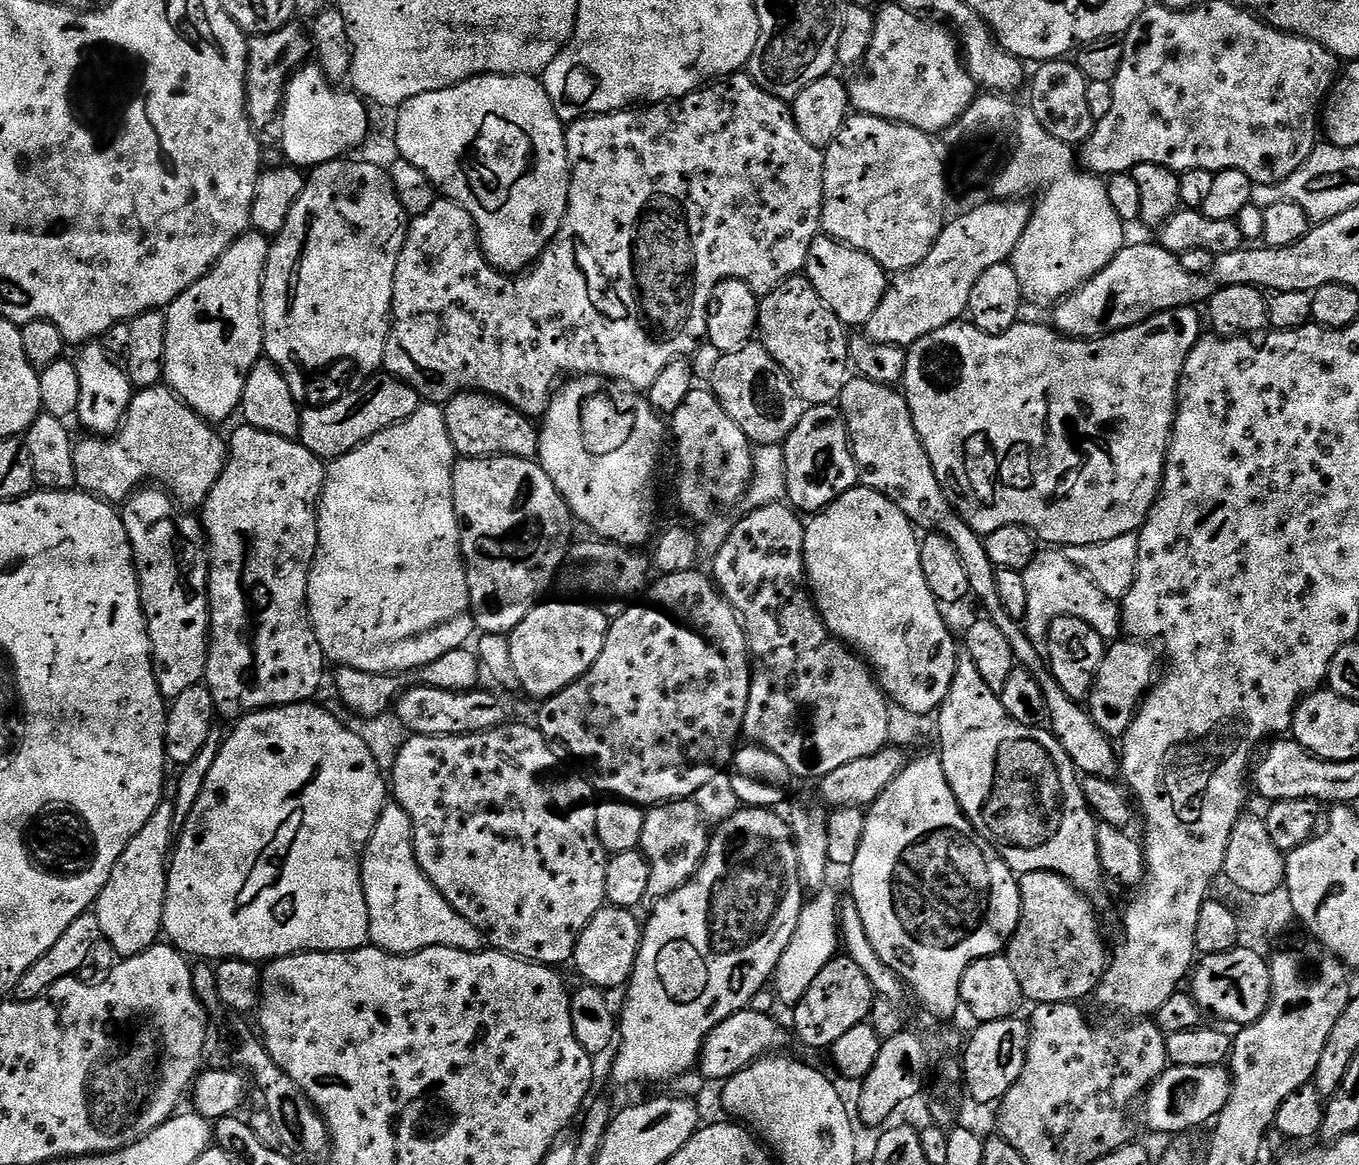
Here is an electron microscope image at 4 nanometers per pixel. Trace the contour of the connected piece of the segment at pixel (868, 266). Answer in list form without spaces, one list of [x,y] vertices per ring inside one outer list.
[[[827,234],[817,236],[810,246],[804,272],[814,290],[818,290],[818,298],[822,298],[822,302],[826,302],[828,309],[846,326],[867,325],[870,314],[878,310],[878,302],[882,302],[890,283],[889,273],[884,271],[881,264],[874,262],[874,258],[833,240]]]

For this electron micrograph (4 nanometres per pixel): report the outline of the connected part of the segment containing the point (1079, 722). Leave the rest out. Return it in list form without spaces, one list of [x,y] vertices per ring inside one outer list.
[[[852,378],[842,390],[838,407],[844,417],[844,425],[848,427],[848,440],[852,444],[856,467],[860,469],[859,483],[890,498],[890,502],[894,502],[894,506],[898,506],[898,510],[902,510],[902,514],[906,514],[908,521],[917,529],[925,533],[938,532],[954,544],[958,550],[958,558],[962,558],[962,566],[966,566],[971,595],[980,599],[981,606],[988,611],[985,612],[987,619],[992,620],[994,626],[1002,630],[1002,634],[1006,634],[1017,665],[1032,674],[1042,688],[1042,698],[1046,698],[1050,731],[1062,746],[1062,750],[1066,750],[1077,773],[1116,780],[1117,745],[1112,745],[1115,743],[1092,721],[1087,707],[1081,701],[1070,698],[1070,694],[1066,694],[1066,690],[1058,686],[1054,674],[1046,667],[1041,649],[1040,652],[1036,649],[1039,648],[1037,641],[1028,637],[1023,623],[1006,614],[1002,598],[998,598],[998,570],[986,554],[982,537],[964,519],[957,516],[952,509],[952,503],[946,498],[934,474],[934,466],[930,466],[930,458],[918,438],[918,430],[914,426],[914,418],[910,414],[910,406],[903,391],[895,387],[887,388],[878,382]]]

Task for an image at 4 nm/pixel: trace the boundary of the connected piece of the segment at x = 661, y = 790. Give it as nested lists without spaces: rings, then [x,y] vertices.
[[[699,570],[669,576],[661,575],[660,581],[657,584],[655,581],[647,589],[648,600],[641,599],[633,603],[609,623],[606,642],[602,646],[602,654],[598,654],[598,662],[594,662],[594,666],[590,666],[590,670],[582,674],[582,678],[563,688],[557,696],[543,701],[535,709],[535,727],[540,729],[552,751],[565,761],[573,760],[581,768],[577,769],[583,773],[593,789],[597,793],[605,792],[605,797],[627,800],[629,804],[641,806],[668,804],[671,800],[687,800],[695,797],[696,792],[702,790],[702,786],[706,786],[710,778],[714,778],[714,774],[725,771],[738,751],[744,731],[746,702],[750,702],[752,654],[748,650],[744,625],[740,623],[740,617],[733,610],[732,603],[721,594],[719,588],[705,573],[704,576]]]

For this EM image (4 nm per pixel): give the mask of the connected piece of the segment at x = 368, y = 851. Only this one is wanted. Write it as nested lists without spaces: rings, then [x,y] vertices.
[[[395,802],[384,805],[382,814],[370,834],[368,844],[364,847],[364,858],[360,862],[360,881],[366,894],[368,911],[368,938],[375,947],[383,952],[392,952],[396,956],[410,956],[427,948],[453,948],[463,952],[479,952],[485,947],[484,936],[462,914],[458,914],[438,894],[438,890],[426,878],[426,874],[416,865],[416,855],[412,845],[412,823]]]

